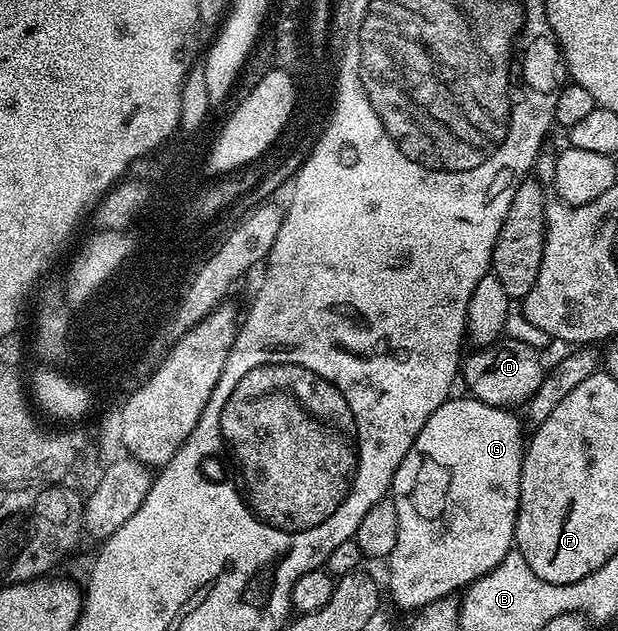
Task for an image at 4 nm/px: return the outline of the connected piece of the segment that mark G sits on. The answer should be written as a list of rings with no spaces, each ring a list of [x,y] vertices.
[[[463,395],[460,401],[448,399],[421,427],[417,439],[413,439],[413,447],[405,455],[401,467],[397,467],[395,477],[391,481],[389,490],[390,500],[394,501],[397,507],[397,547],[393,547],[389,564],[391,564],[391,574],[387,577],[387,585],[391,588],[391,597],[403,609],[418,611],[429,603],[433,603],[442,597],[456,594],[458,591],[466,590],[472,581],[478,577],[484,577],[501,559],[505,559],[507,553],[512,552],[515,545],[515,520],[519,514],[519,496],[521,495],[521,467],[523,466],[523,454],[525,452],[525,425],[522,420],[514,417],[510,408],[502,405],[486,405],[475,400],[470,395]]]

